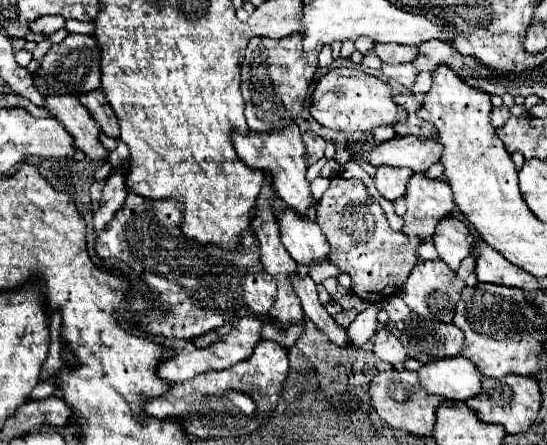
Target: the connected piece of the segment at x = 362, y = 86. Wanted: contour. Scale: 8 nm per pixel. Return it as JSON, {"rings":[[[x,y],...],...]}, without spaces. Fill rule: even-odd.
{"rings":[[[333,68],[323,74],[313,90],[311,116],[325,128],[337,132],[371,132],[377,126],[405,124],[407,112],[393,102],[391,84],[369,76],[359,68]]]}

